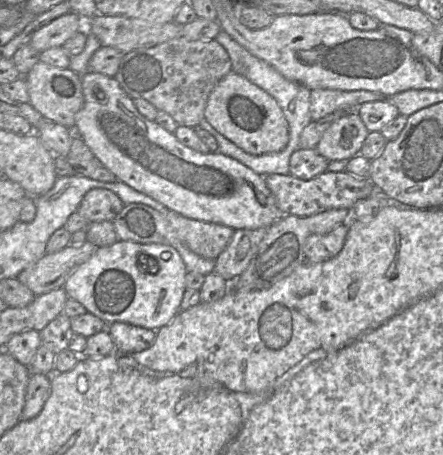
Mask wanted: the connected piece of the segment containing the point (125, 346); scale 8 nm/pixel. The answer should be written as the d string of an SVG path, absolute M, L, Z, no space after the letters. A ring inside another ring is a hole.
M113 322L107 325L115 349L121 352L140 352L155 341L156 331L124 322Z

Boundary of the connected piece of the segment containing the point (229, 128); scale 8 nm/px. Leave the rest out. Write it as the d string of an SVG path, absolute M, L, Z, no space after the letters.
M230 71L209 95L206 120L221 135L252 155L281 152L289 142L289 123L277 101L245 77Z

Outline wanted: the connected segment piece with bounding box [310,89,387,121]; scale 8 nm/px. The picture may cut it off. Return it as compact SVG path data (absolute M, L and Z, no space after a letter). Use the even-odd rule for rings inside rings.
M315 89L311 90L311 104L310 104L310 114L312 121L318 121L334 112L337 111L357 111L357 108L366 103L378 100L387 99L381 93L374 93L365 90L358 91L341 91L332 89Z

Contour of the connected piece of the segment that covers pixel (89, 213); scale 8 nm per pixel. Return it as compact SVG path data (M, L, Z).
M94 188L88 191L77 211L89 223L113 221L124 207L122 200L111 190Z

